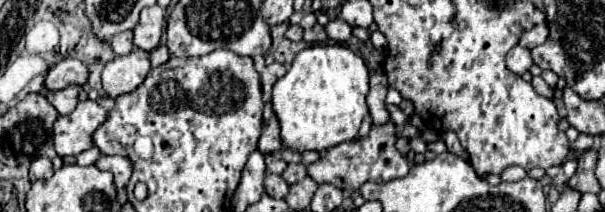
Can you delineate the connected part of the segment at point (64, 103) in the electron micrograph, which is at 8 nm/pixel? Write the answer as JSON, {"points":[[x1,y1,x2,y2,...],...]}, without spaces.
{"points":[[69,85,61,91,55,91,49,95,49,101,53,103,53,107,59,111,59,115,69,115,77,103,79,103,79,91,81,91,81,85]]}

